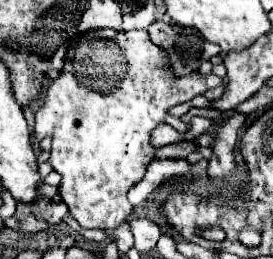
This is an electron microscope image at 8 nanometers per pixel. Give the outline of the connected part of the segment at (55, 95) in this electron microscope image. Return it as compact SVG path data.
M94 29L74 37L68 45L60 77L48 85L44 101L34 113L34 143L40 145L44 137L52 137L48 161L52 169L62 175L58 191L68 205L70 215L86 229L116 229L122 225L132 213L132 205L126 201L126 191L142 179L148 163L154 161L158 153L158 147L150 143L152 129L164 123L172 107L192 101L196 95L204 95L220 85L222 79L214 73L202 75L200 71L194 71L176 77L166 51L156 47L144 29L124 33L114 29Z

